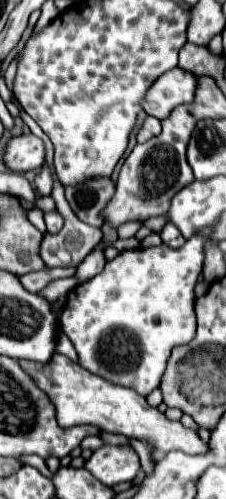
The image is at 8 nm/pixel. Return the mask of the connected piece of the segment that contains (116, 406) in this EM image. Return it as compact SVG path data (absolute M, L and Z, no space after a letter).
M53 353L49 363L35 363L35 361L25 361L25 359L19 359L17 363L21 365L21 369L25 369L25 373L29 373L29 377L33 377L33 381L39 385L39 389L43 389L43 393L53 401L57 421L61 427L89 423L89 425L95 425L109 433L137 437L141 441L145 441L147 445L151 445L161 455L169 453L173 449L179 449L185 453L205 453L207 451L207 443L201 441L195 431L185 429L179 421L167 421L167 417L161 411L147 405L145 397L141 397L133 389L117 387L117 385L89 373L87 369L79 367L77 363L73 363L69 357L65 357L61 353Z

